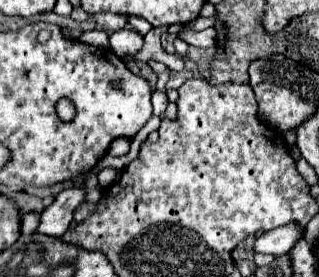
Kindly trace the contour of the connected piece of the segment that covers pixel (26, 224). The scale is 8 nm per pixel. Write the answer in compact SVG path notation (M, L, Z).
M27 212L27 214L23 214L23 218L21 218L21 234L35 232L37 226L39 226L39 218L41 218L41 212Z

